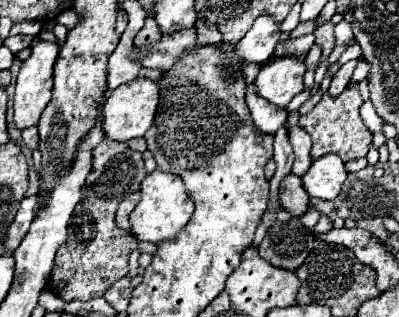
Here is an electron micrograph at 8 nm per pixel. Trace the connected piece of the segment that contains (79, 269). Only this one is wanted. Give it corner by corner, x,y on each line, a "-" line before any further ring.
104,139
94,151
94,165
86,179
82,199
76,205
68,223
68,241
60,247
50,273
50,289
64,301
90,301
102,297
112,283
128,273
128,257
138,247
138,241
124,229
118,229
114,217
120,201
140,189
146,177
142,153
132,151
122,141

